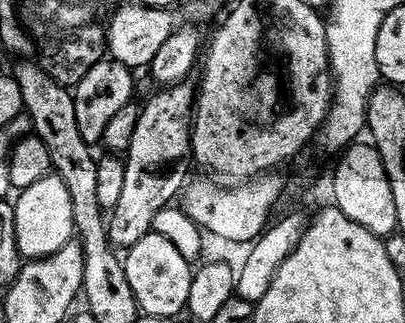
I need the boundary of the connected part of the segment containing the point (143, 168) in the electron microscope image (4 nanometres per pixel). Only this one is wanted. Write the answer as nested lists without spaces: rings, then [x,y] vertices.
[[[181,82],[157,89],[158,93],[145,105],[141,105],[136,118],[136,130],[132,130],[132,142],[124,153],[124,187],[120,199],[108,216],[111,245],[125,250],[131,248],[144,234],[152,230],[152,218],[170,200],[181,193],[187,183],[186,164],[182,159],[191,155],[190,129],[194,114],[196,88],[193,83]]]

